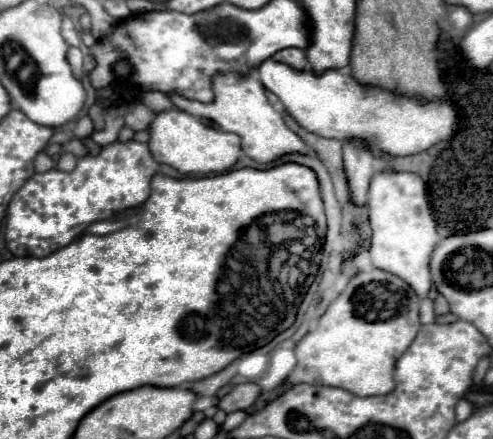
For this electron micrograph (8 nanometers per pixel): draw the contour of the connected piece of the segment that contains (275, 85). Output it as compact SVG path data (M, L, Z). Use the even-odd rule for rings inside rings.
M267 58L255 68L255 72L259 74L265 90L273 92L281 100L285 112L289 112L299 126L321 134L323 138L345 140L353 138L353 134L365 134L365 138L373 142L373 148L389 150L389 154L417 154L417 150L427 150L429 146L449 138L457 116L453 106L437 106L437 102L419 102L415 98L397 98L397 94L385 94L385 90L365 90L365 86L357 86L357 80L347 71L350 67L344 68L346 71L331 69L323 74L315 74L313 70L295 70L283 62Z

